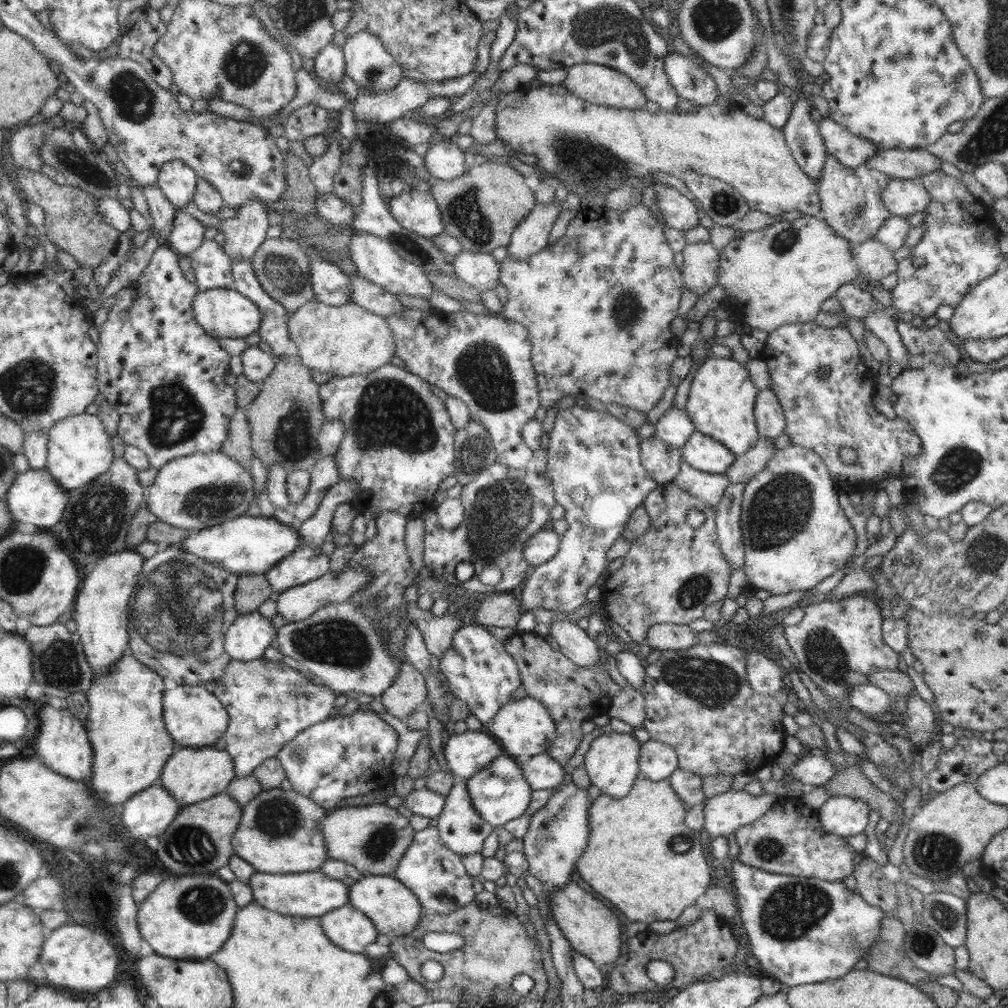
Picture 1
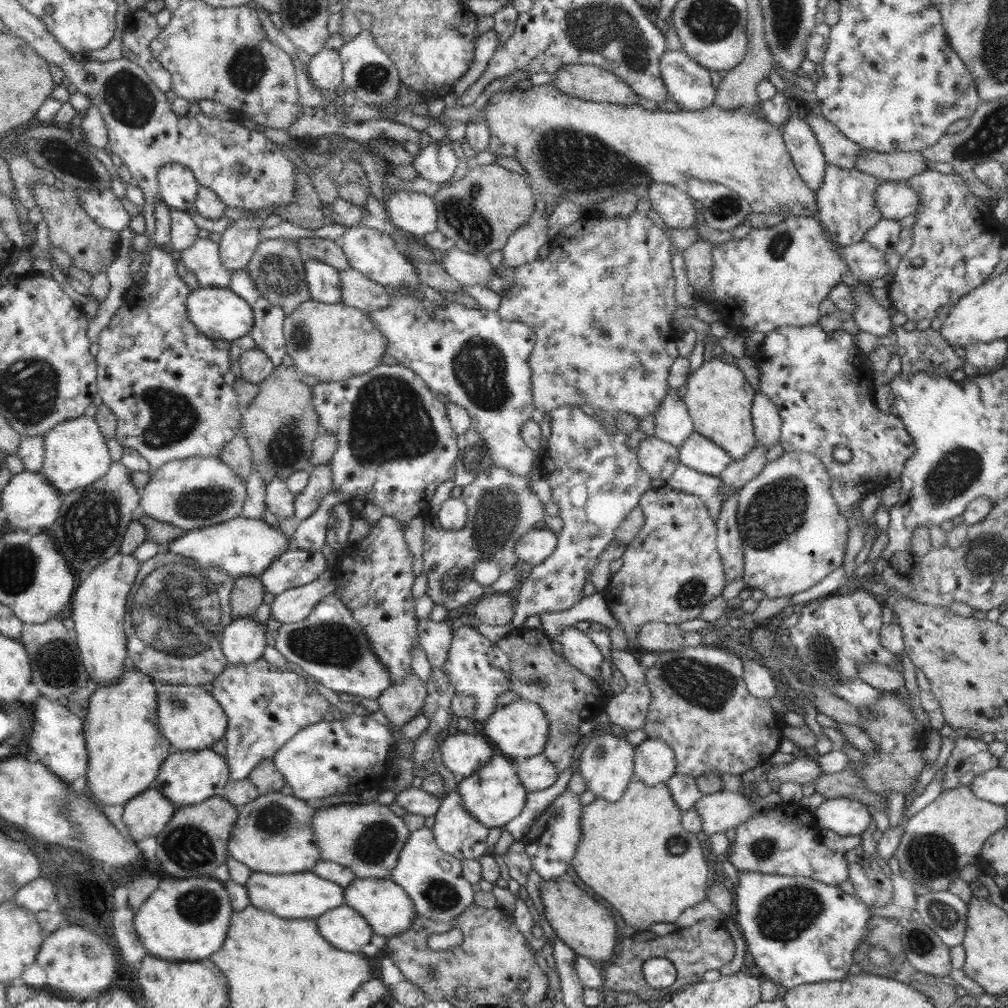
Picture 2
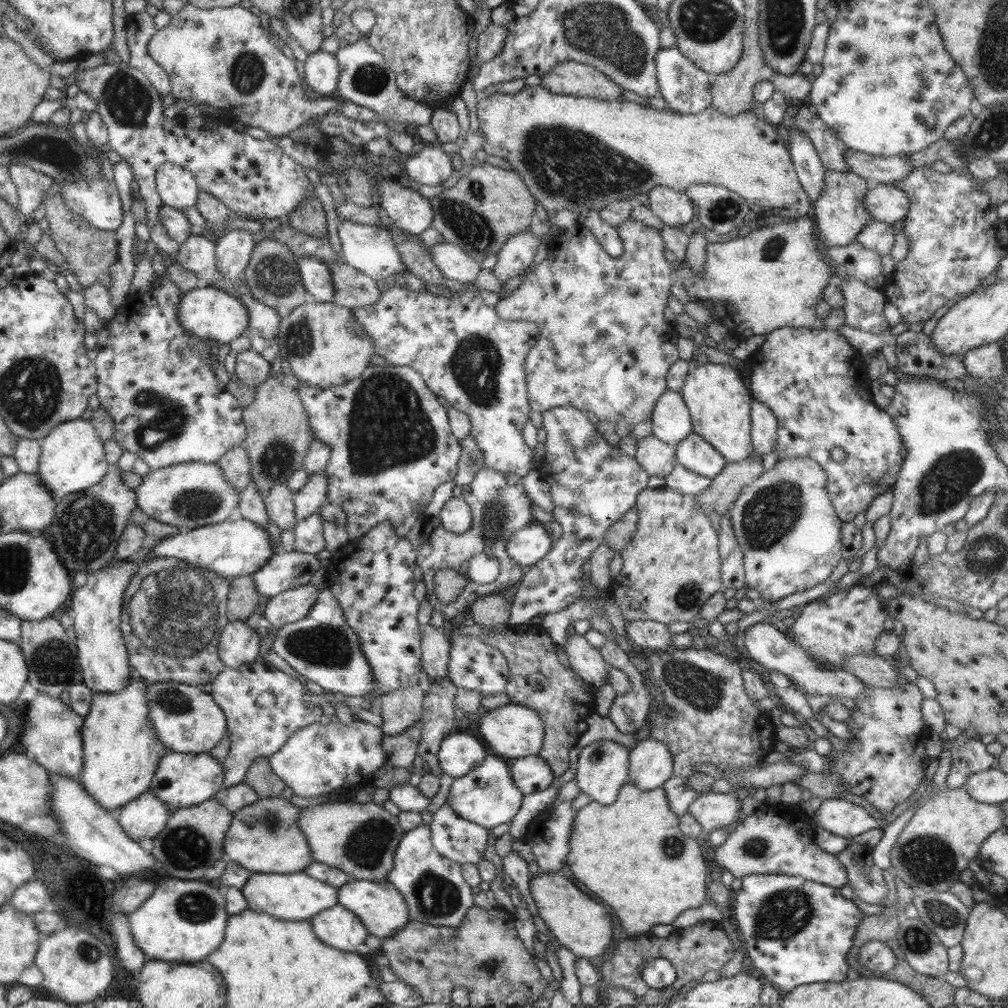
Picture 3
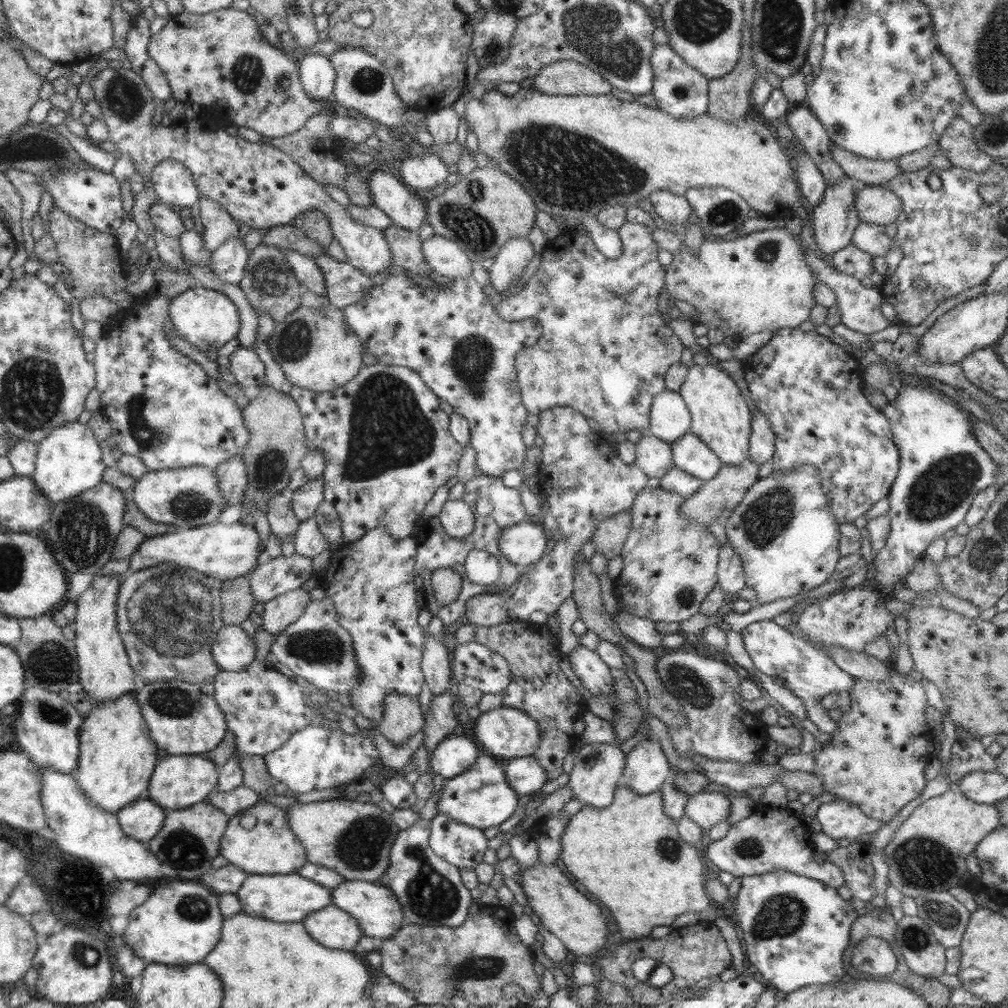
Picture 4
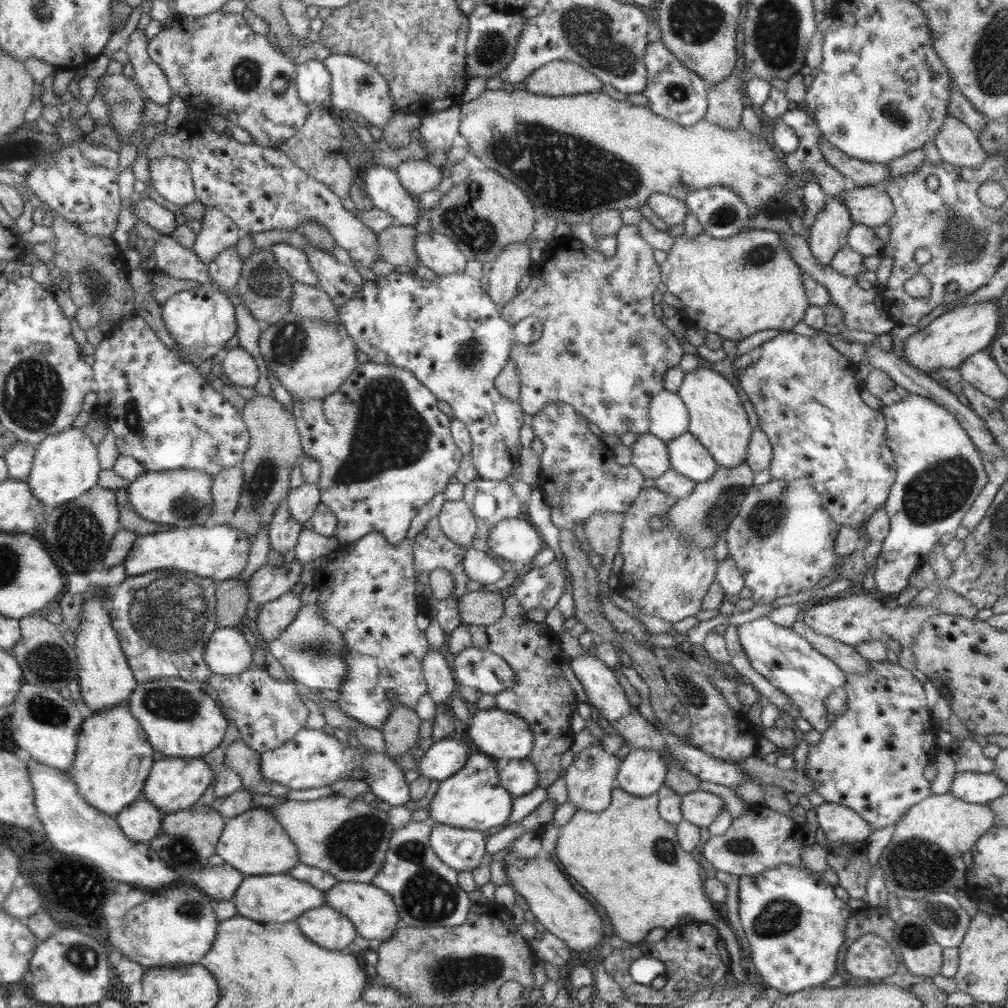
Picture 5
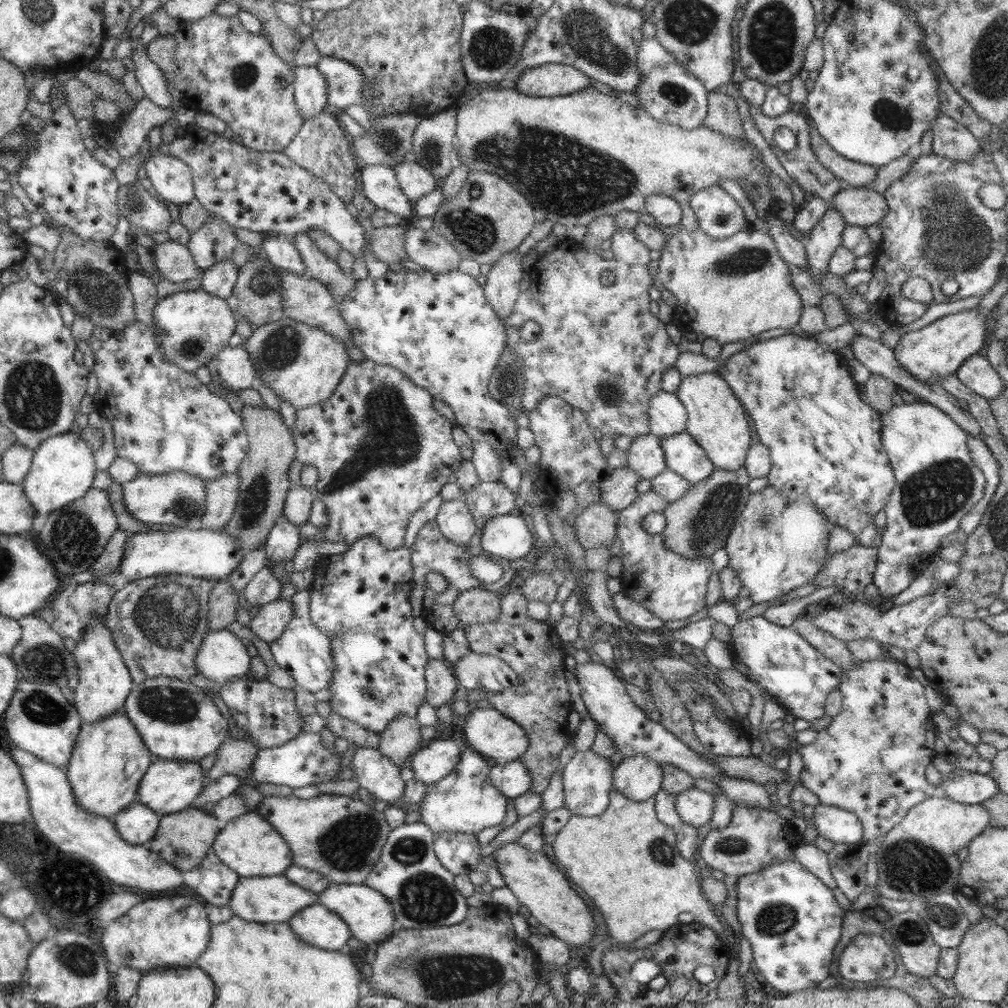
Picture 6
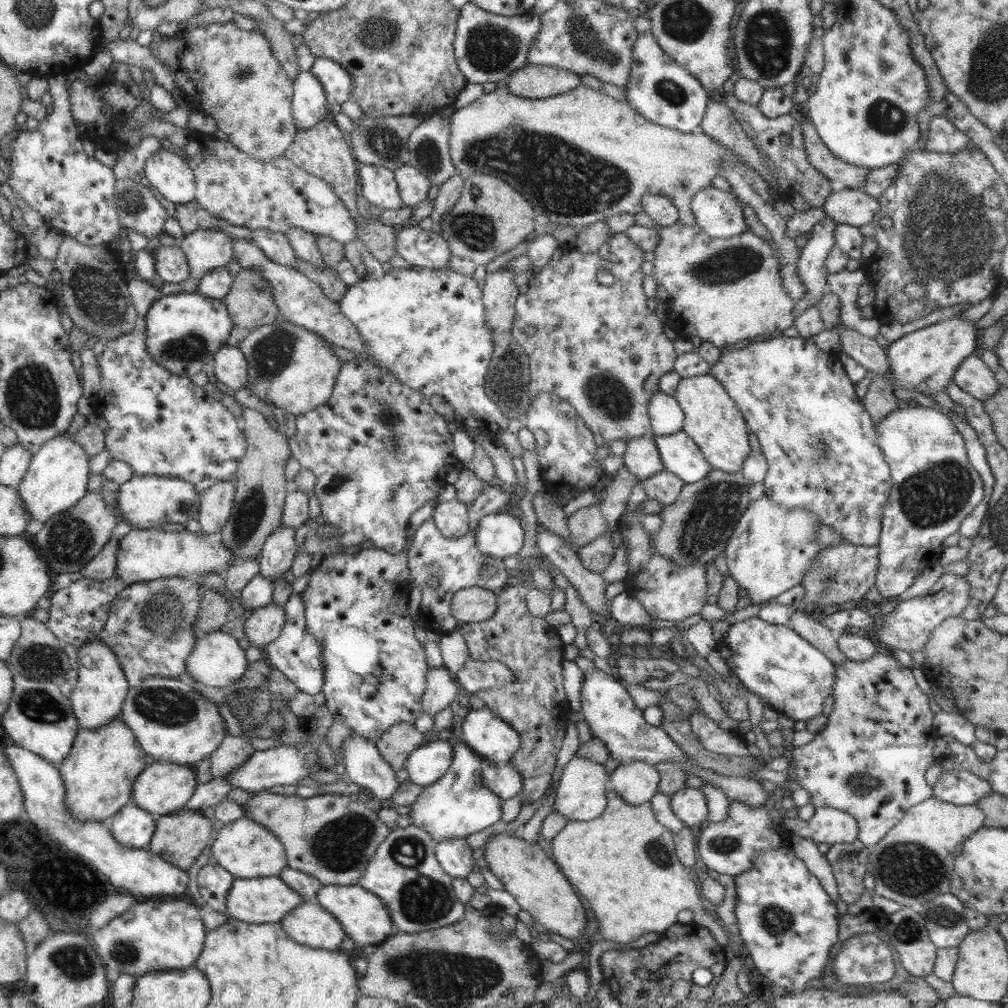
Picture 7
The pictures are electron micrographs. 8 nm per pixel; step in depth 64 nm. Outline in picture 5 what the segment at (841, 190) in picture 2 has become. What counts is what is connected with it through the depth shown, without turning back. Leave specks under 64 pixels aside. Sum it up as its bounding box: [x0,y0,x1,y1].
[808,194,856,265]

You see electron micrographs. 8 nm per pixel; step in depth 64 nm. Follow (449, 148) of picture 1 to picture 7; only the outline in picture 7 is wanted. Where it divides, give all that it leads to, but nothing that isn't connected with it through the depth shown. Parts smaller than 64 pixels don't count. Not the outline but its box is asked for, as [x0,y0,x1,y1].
[394,164,432,207]

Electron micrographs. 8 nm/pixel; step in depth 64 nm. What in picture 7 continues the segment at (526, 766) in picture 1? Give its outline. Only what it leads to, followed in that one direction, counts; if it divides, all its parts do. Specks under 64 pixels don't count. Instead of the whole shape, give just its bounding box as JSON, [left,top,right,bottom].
[482,764,522,800]

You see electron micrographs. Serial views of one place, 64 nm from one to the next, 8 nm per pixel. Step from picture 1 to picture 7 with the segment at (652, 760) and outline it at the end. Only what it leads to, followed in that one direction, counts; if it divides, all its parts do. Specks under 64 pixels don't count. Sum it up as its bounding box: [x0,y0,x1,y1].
[609,761,660,806]

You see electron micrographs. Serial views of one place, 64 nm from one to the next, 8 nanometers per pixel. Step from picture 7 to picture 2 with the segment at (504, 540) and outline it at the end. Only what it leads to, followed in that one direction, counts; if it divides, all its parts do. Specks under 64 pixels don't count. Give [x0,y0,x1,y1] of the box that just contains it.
[515,528,557,565]

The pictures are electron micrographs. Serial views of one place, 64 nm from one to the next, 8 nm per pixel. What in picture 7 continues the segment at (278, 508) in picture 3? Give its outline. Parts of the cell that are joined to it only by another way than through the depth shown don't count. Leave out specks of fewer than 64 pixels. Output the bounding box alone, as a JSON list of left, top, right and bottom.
[258,524,297,580]

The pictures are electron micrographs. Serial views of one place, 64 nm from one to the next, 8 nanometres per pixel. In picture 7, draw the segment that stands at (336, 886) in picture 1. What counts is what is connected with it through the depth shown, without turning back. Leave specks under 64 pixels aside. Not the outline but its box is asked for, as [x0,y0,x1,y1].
[225,876,306,923]

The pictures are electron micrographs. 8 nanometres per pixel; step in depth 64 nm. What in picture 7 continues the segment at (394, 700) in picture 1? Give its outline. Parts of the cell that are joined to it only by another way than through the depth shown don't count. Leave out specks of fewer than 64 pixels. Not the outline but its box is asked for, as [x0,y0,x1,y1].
[374,723,424,772]

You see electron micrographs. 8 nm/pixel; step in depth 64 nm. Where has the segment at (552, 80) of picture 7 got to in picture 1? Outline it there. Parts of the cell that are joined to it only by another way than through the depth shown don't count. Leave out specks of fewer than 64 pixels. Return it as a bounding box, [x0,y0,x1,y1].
[562,62,648,110]

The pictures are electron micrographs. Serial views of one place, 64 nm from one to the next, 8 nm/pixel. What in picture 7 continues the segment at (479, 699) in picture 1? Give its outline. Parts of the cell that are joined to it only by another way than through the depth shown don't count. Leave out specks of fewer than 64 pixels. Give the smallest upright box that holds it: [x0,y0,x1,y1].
[454,657,515,694]

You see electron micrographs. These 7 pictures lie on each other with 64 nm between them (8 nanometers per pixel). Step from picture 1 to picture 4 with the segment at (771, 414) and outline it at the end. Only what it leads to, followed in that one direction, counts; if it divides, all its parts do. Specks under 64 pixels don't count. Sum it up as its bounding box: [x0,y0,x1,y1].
[749,408,774,466]

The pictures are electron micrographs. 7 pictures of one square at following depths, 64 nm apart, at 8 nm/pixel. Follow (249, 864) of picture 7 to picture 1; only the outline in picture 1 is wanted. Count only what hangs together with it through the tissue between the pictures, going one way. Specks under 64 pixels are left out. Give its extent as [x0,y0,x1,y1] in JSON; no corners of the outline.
[231,787,330,874]

